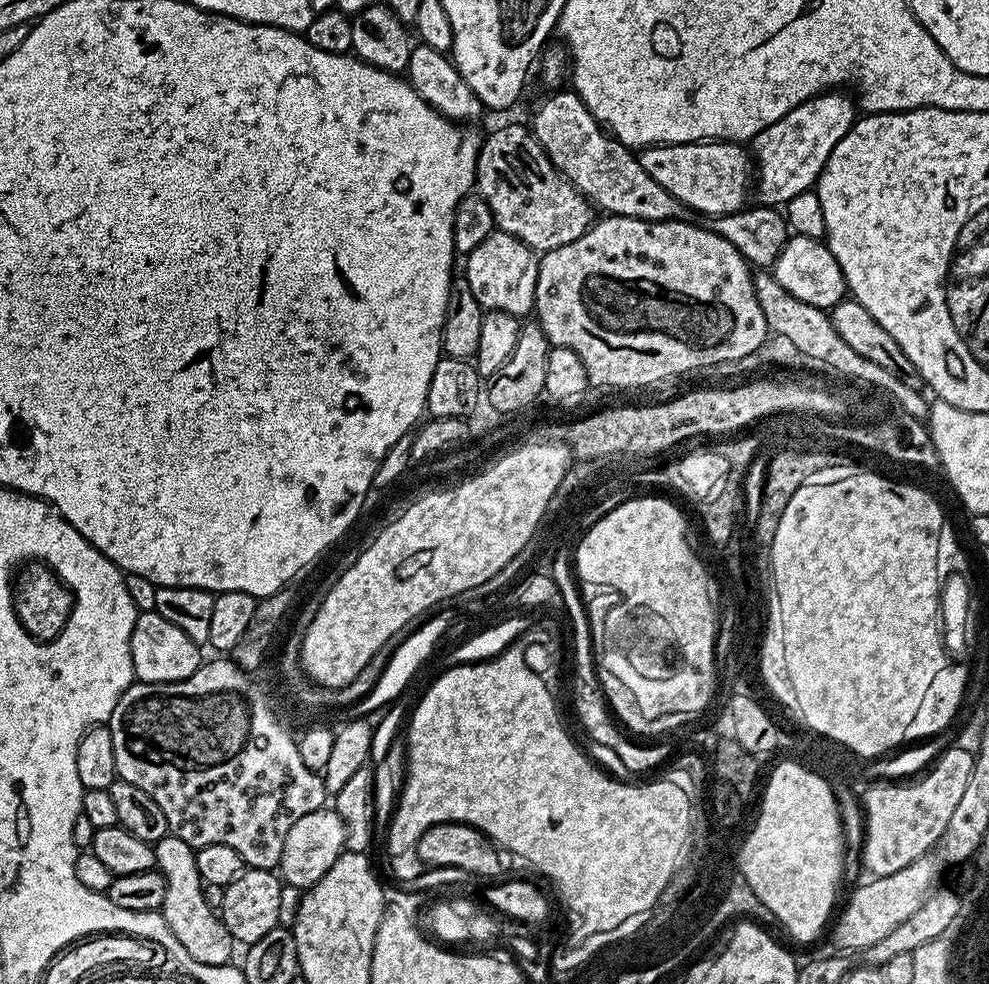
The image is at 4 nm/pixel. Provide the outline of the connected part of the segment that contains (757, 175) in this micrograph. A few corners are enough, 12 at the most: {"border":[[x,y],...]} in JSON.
{"border":[[829,90],[752,137],[761,205],[815,189],[857,101]]}

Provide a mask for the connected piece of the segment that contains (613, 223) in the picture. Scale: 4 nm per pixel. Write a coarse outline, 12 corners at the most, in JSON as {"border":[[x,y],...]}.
{"border":[[597,219],[534,316],[589,385],[764,348],[754,272],[692,220]]}

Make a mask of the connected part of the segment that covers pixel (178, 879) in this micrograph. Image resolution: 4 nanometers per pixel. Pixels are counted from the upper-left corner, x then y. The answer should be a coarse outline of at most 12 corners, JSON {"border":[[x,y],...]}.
{"border":[[163,836],[162,915],[194,962],[222,966],[234,941],[204,897],[197,849]]}

